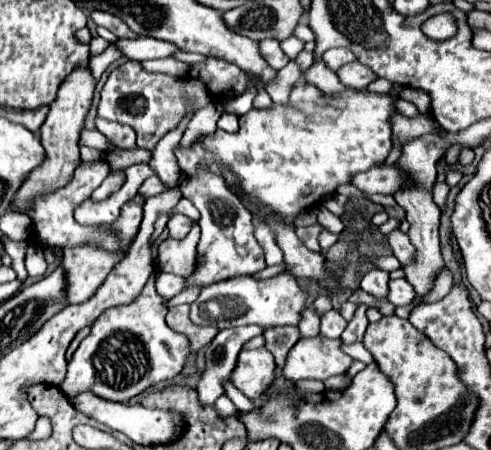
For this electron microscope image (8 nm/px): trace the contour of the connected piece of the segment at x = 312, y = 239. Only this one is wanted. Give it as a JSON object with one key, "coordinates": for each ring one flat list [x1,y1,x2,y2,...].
{"coordinates":[[312,225,312,227,298,227,296,229,296,235,300,237,300,241,314,253,320,251,320,245,318,245,318,233,322,231,322,225]]}

